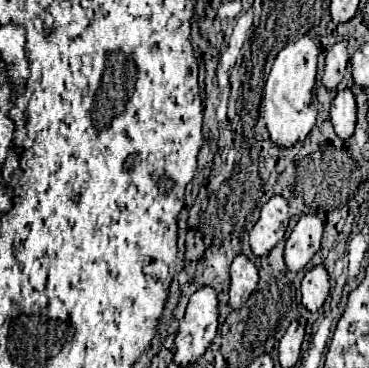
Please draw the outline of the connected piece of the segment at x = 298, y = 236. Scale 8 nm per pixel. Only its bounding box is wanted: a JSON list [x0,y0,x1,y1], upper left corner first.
[284,213,322,271]

